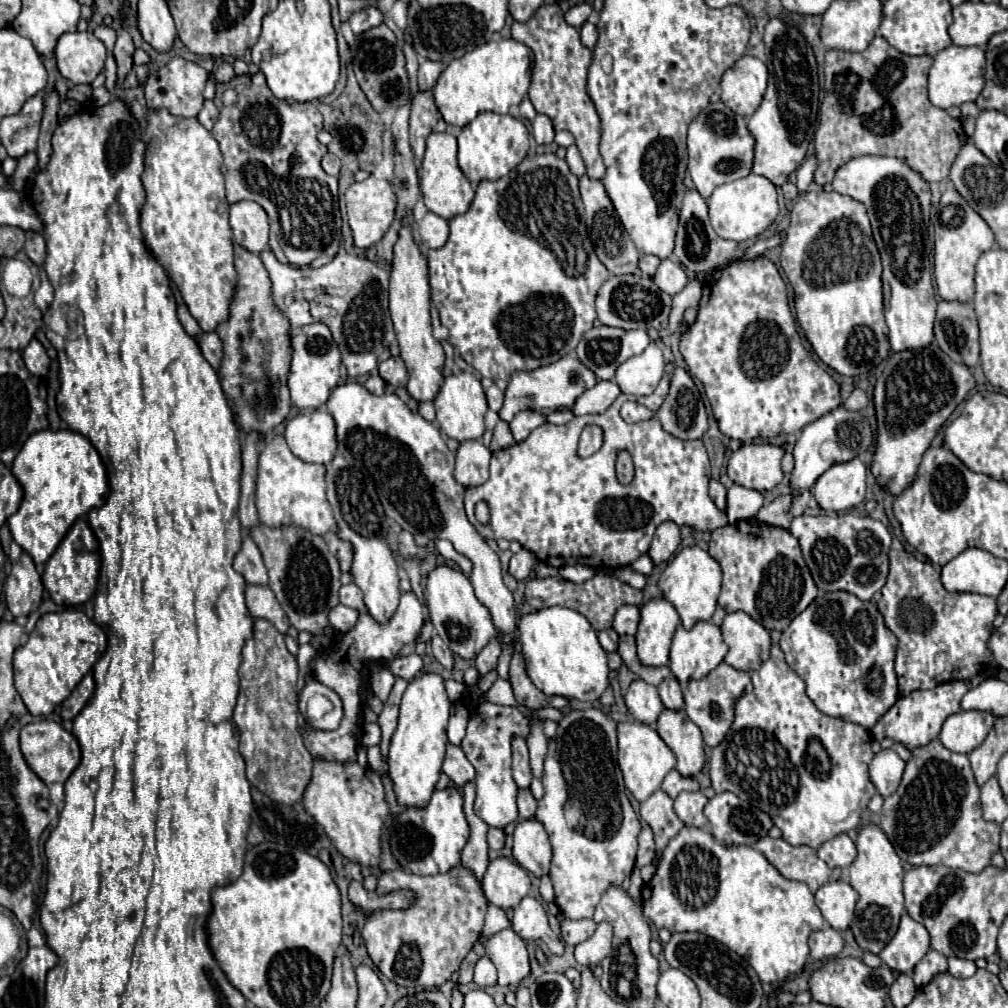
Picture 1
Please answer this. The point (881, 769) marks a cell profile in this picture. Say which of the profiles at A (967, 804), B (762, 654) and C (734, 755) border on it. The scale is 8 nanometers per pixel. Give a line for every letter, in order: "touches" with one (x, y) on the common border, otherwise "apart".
A: touches (898, 784)
B: apart
C: touches (869, 775)

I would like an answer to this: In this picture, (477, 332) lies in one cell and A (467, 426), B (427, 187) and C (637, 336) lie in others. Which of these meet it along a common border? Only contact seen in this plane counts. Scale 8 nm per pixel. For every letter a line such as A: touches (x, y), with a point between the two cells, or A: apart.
A: touches (477, 375)
B: touches (467, 209)
C: touches (582, 337)

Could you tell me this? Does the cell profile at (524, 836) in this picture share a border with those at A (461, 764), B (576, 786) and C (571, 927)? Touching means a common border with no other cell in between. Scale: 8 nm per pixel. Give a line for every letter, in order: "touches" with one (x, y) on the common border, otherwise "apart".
A: apart
B: touches (548, 841)
C: apart

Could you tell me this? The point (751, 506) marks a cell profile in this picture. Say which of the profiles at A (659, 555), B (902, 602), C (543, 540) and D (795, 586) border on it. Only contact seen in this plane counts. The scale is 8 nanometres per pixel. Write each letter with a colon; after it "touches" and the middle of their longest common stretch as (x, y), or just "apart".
A: apart
B: apart
C: touches (726, 517)
D: touches (739, 521)

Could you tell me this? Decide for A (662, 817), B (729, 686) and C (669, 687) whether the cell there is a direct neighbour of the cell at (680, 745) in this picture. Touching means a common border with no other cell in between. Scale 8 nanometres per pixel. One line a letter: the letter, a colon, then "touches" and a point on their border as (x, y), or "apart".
A: apart
B: touches (698, 728)
C: touches (674, 709)

